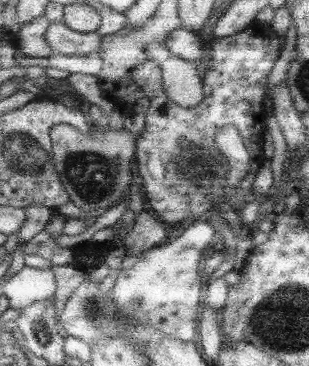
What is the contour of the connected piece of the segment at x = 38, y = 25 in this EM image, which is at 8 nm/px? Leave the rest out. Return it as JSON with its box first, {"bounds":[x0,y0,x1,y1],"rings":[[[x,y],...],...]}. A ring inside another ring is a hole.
{"bounds":[17,16,54,58],"rings":[[[43,16],[22,27],[17,33],[17,43],[21,55],[50,58],[54,54],[54,49],[47,41],[47,32],[51,24],[52,21],[47,16]]]}

